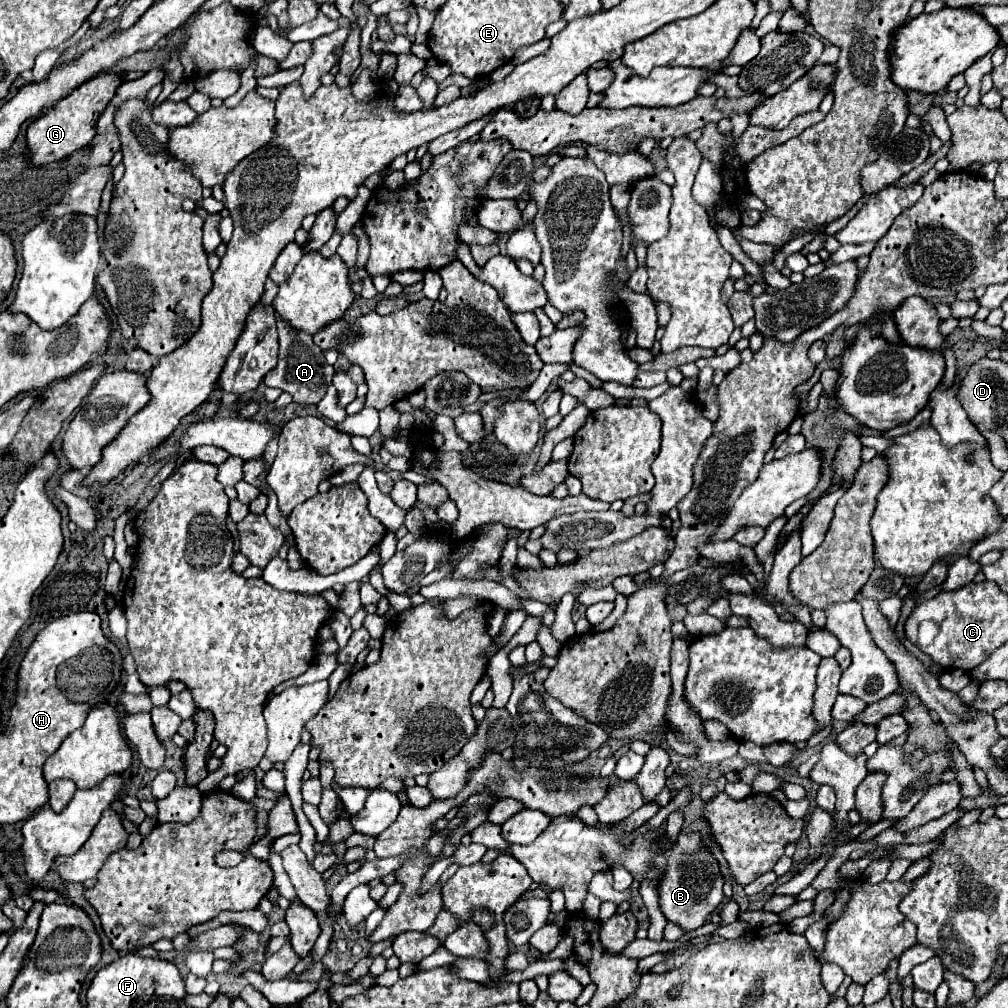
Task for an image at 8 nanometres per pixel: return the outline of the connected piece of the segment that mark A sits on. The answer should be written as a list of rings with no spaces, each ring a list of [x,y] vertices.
[[[276,316],[278,322],[278,338],[280,338],[280,354],[278,364],[264,376],[266,386],[280,388],[284,392],[290,392],[294,402],[300,404],[318,404],[326,392],[326,386],[330,384],[334,376],[334,368],[324,360],[324,352],[312,342],[312,334],[308,332],[296,332],[294,328],[288,328],[280,316]]]

